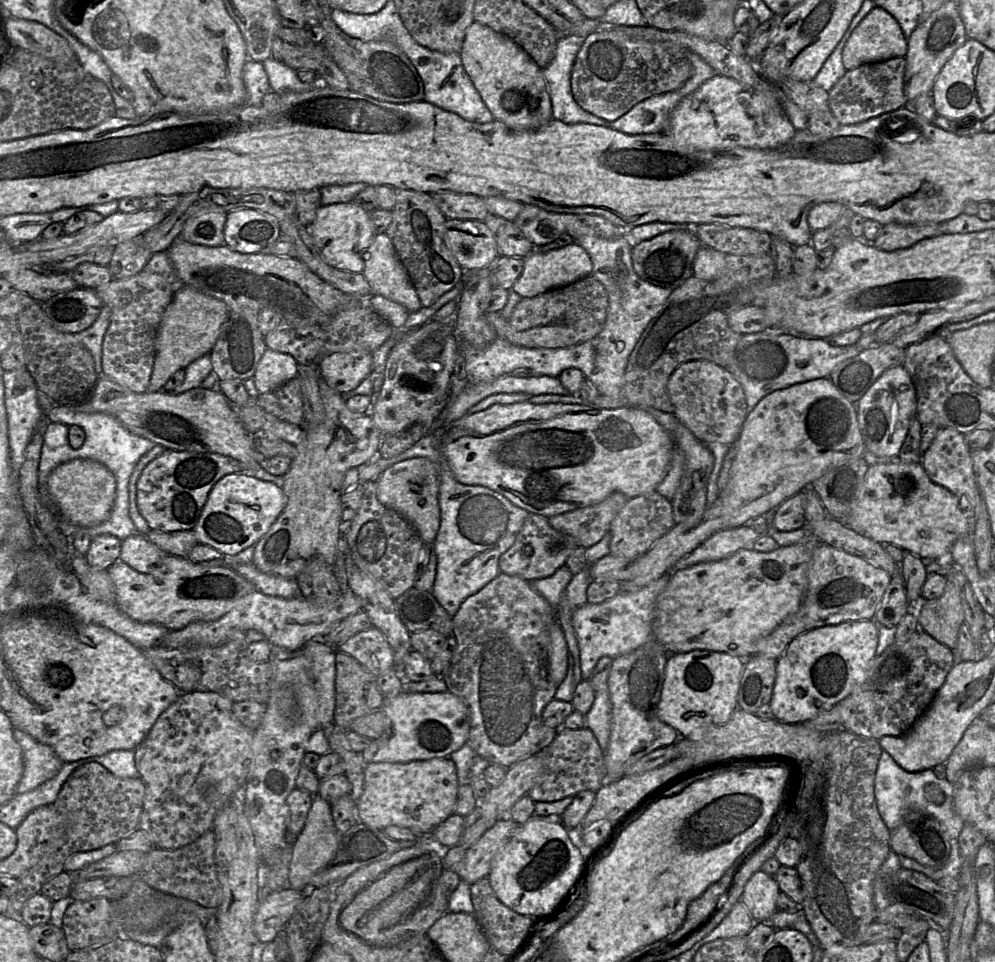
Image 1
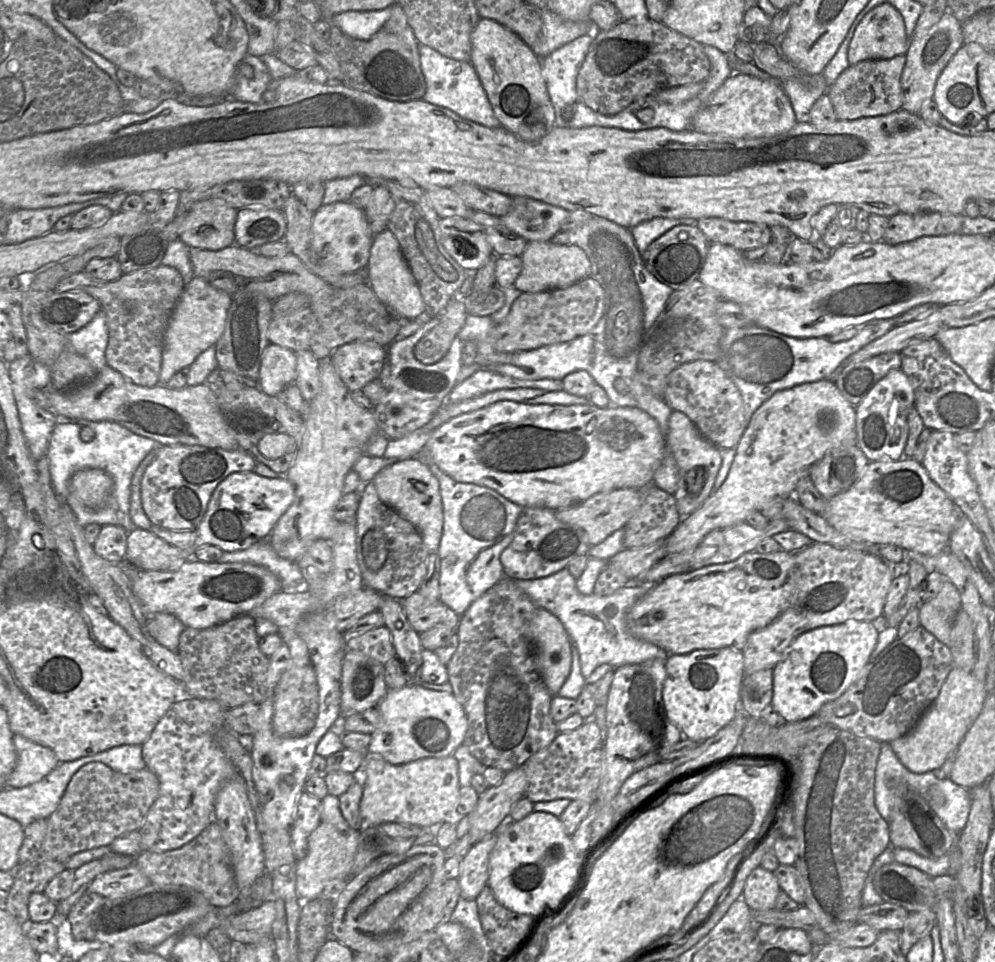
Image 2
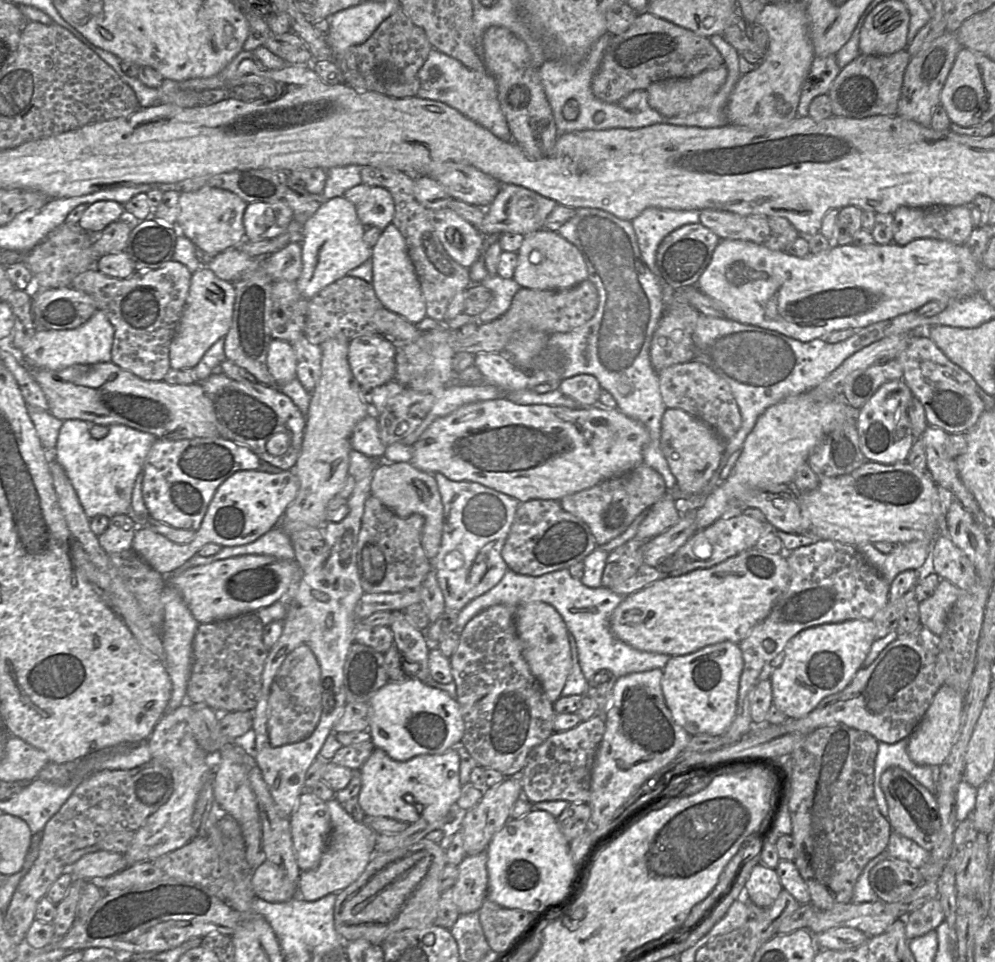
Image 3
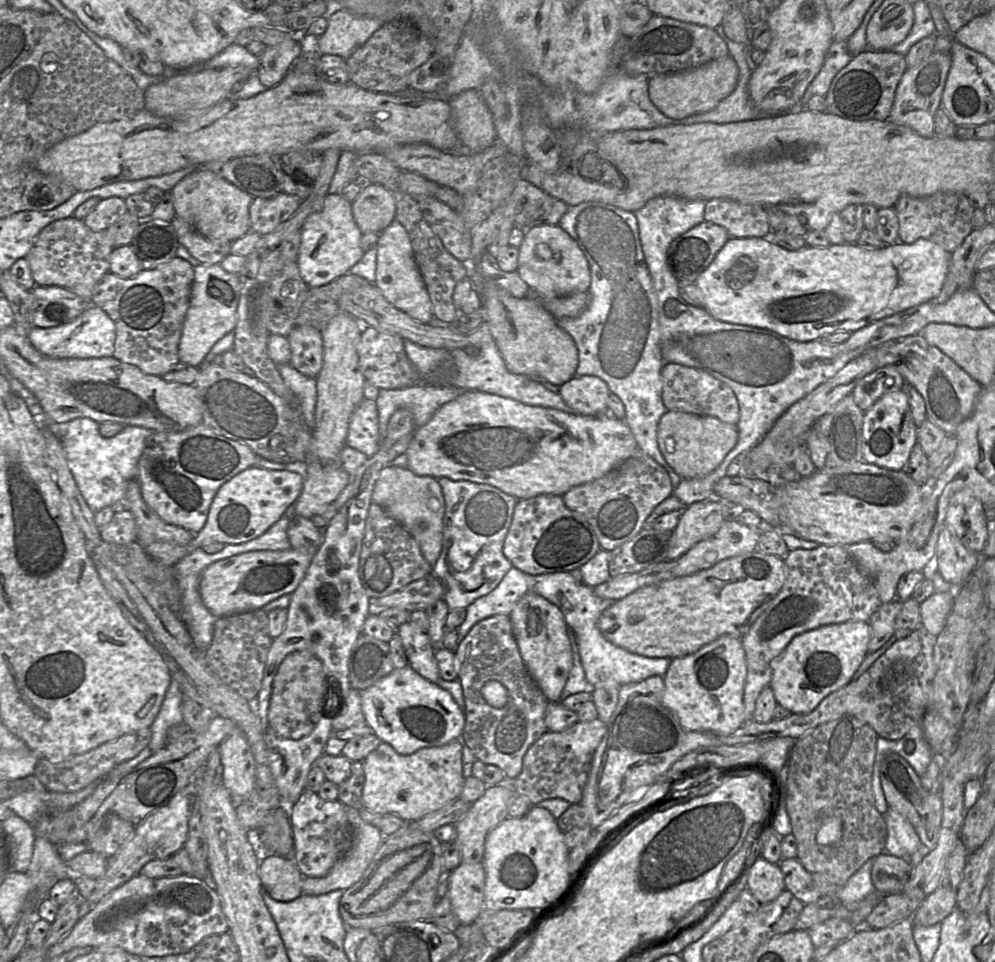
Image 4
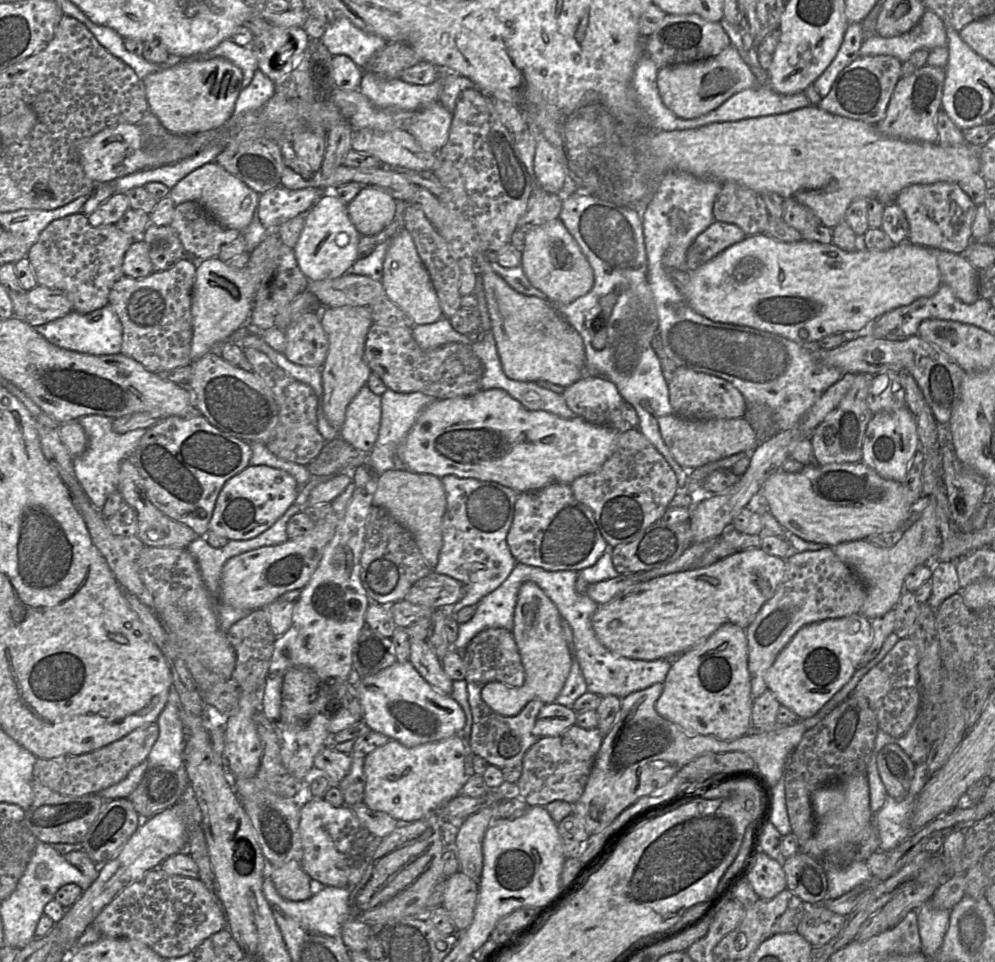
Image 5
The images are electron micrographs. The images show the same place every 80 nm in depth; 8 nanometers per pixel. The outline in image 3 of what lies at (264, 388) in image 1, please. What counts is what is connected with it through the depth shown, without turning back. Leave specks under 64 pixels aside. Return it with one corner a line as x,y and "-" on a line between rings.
272,339
268,347
267,367
280,388
297,376
296,354
289,342

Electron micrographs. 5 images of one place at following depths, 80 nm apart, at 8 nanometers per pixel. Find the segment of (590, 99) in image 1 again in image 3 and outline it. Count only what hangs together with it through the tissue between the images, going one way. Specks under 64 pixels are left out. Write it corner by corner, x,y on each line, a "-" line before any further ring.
643,12
627,31
611,38
591,87
598,99
614,103
635,90
647,90
654,82
690,78
722,65
723,57
709,38

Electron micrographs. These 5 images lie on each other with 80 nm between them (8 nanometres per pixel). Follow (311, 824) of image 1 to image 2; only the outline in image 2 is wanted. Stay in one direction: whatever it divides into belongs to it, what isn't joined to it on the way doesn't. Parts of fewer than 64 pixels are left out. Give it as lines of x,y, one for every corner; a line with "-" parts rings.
330,794
324,797
321,800
320,824
308,838
305,857
296,863
296,890
302,901
325,895
336,896
338,890
353,876
351,870
359,836
359,830
351,828
343,817
338,797

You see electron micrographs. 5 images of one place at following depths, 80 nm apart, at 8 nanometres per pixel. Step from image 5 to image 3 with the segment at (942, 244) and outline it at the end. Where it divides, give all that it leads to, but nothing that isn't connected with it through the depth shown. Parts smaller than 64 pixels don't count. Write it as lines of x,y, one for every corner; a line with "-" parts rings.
931,205
925,207
901,206
893,215
893,242
899,245
906,245
919,238
946,240
957,245
963,245
968,240
975,227
972,222
969,205

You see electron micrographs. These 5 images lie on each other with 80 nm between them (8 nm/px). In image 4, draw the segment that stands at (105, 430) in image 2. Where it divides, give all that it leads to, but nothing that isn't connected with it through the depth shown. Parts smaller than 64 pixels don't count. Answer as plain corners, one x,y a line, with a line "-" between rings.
76,418
66,423
65,434
60,438
68,467
83,498
93,512
107,506
123,507
128,485
137,478
138,462
144,449
144,443
154,431
139,426
124,426
115,436
103,437
99,433
99,423
90,418

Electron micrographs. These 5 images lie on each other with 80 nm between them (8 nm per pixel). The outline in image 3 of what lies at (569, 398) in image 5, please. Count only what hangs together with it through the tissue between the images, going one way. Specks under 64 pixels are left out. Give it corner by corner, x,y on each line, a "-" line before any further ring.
579,374
560,381
559,389
586,408
598,405
602,387
593,375

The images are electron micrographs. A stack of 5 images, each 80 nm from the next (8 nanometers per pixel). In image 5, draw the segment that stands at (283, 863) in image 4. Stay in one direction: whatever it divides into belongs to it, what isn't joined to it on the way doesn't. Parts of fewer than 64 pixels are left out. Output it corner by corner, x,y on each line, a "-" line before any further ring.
295,860
278,867
268,865
267,875
286,900
303,901
315,893
316,885

